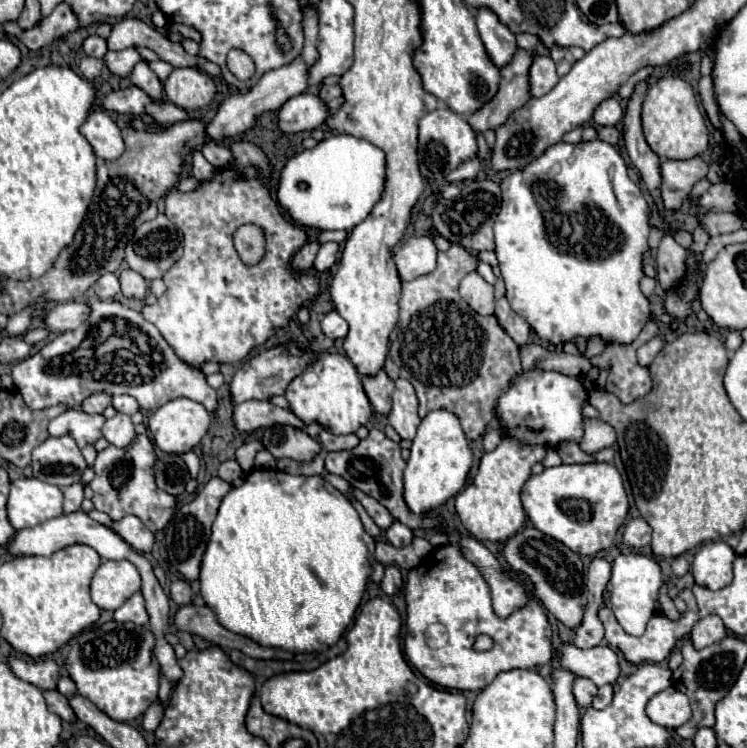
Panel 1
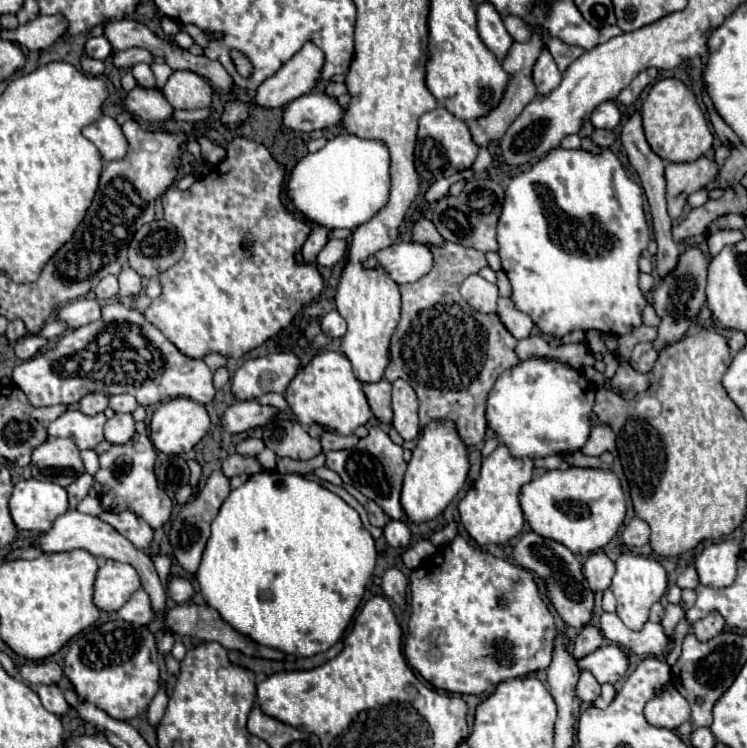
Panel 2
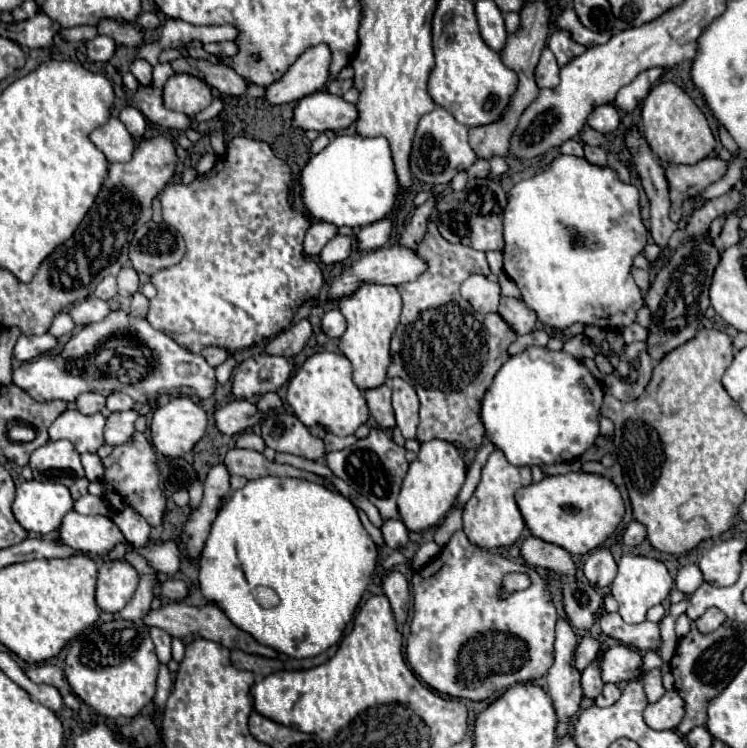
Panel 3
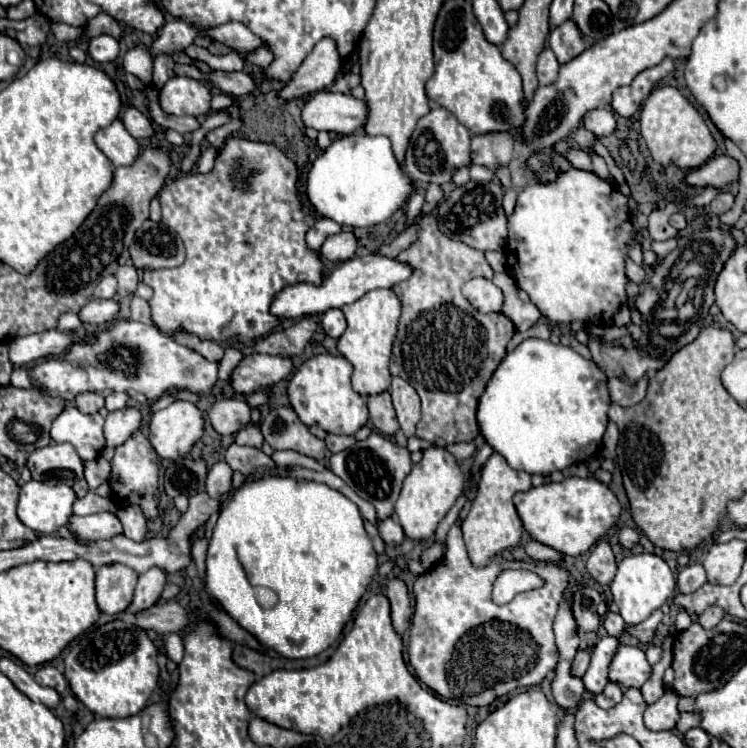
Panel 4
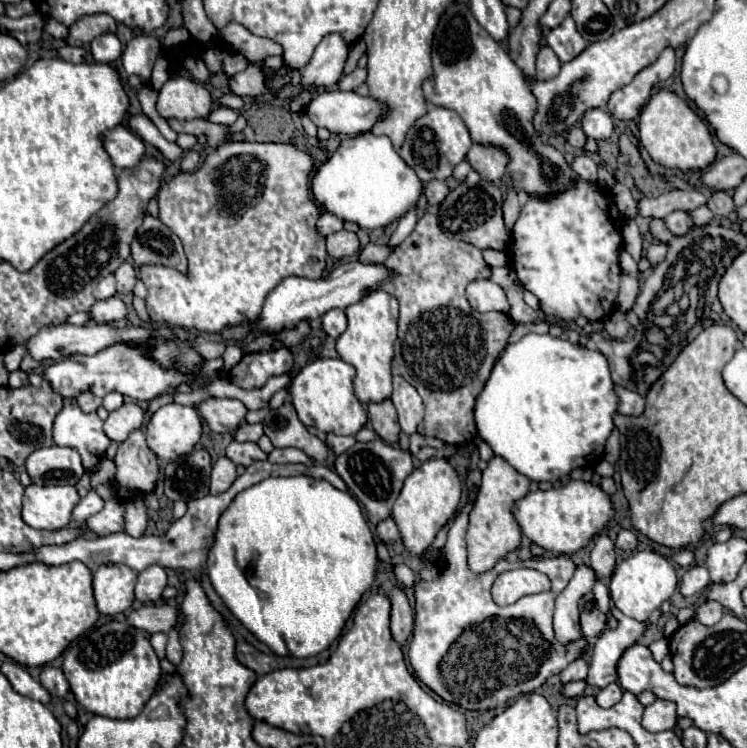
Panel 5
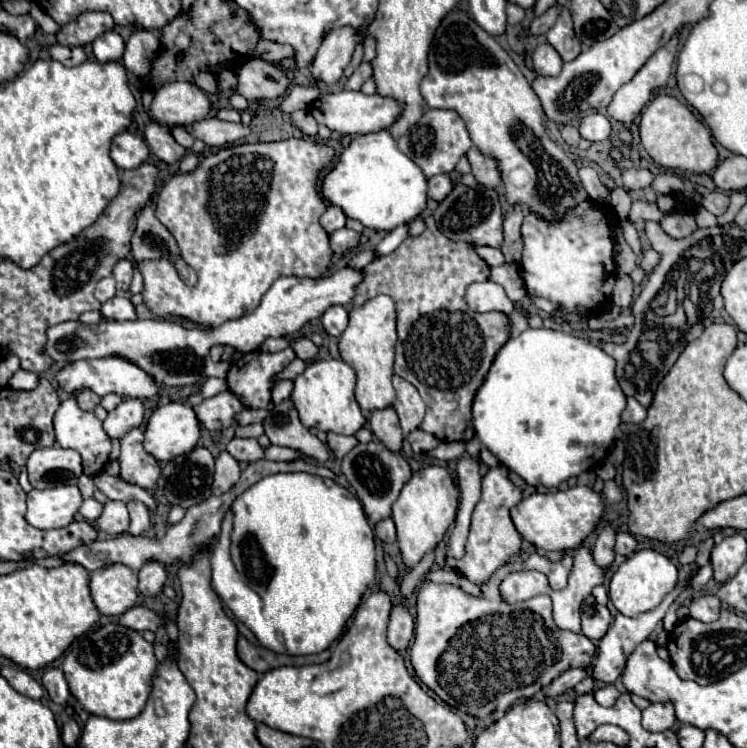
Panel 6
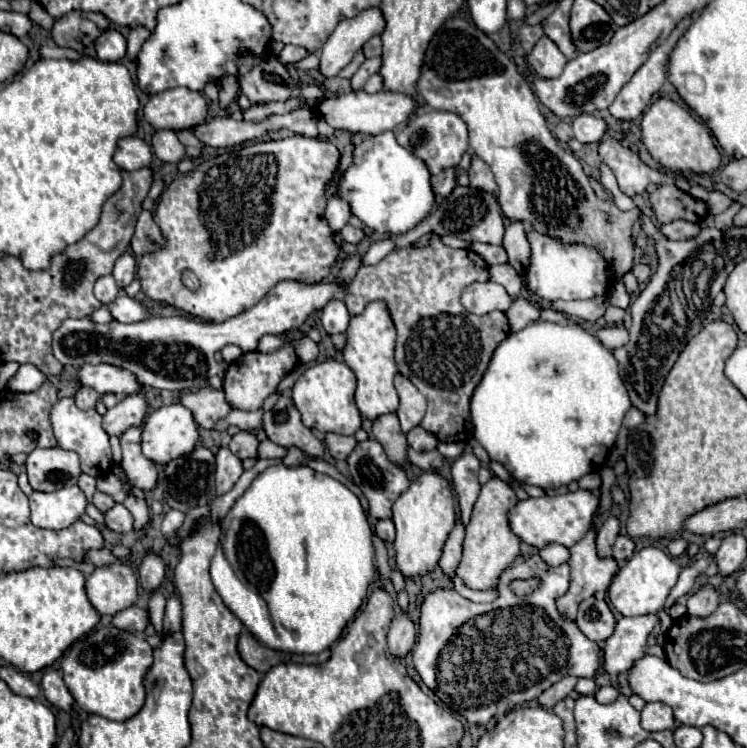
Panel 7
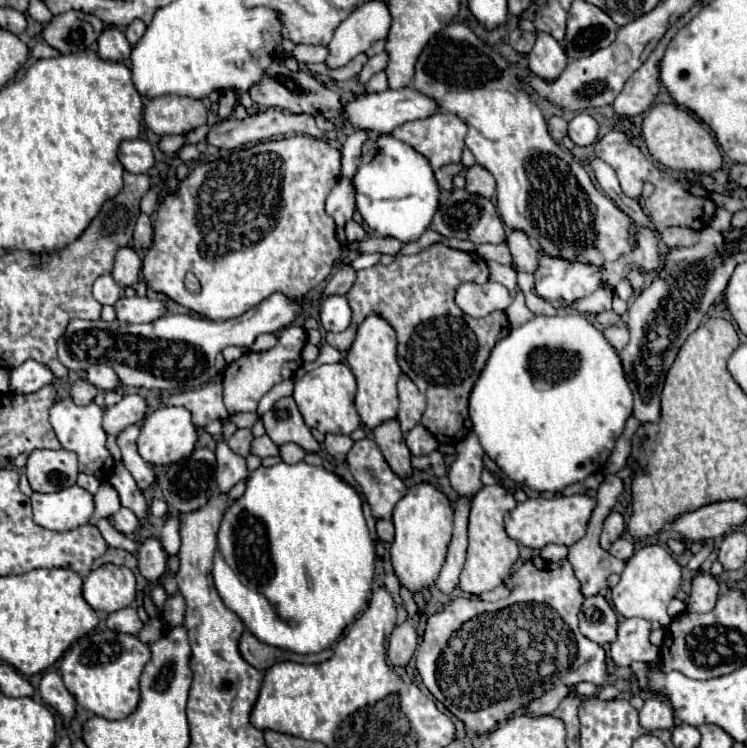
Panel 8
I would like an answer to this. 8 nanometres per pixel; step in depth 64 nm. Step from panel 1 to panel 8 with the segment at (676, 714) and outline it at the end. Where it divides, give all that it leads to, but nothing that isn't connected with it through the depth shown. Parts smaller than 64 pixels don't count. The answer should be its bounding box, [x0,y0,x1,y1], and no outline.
[640,696,674,732]

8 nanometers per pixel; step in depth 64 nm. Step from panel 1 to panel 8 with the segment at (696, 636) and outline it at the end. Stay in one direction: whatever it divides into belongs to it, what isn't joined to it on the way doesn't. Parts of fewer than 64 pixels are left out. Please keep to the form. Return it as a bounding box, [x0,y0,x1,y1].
[688,572,720,614]

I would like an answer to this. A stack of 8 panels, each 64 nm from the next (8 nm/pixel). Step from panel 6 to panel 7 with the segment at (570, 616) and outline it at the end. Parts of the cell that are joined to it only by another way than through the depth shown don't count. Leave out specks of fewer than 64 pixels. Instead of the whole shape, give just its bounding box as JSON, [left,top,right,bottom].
[556,530,618,620]

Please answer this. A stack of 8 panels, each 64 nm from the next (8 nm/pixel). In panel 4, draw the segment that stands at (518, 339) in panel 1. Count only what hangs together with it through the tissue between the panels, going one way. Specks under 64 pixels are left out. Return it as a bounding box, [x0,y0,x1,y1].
[494,272,540,332]

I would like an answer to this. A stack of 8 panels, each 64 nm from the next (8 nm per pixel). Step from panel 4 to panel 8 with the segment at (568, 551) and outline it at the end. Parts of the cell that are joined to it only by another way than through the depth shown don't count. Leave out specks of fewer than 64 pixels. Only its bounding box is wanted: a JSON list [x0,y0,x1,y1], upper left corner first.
[504,494,596,548]

